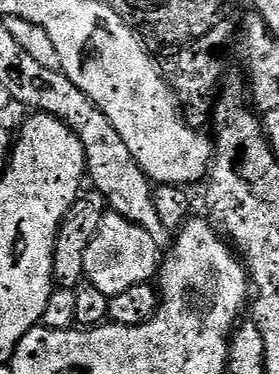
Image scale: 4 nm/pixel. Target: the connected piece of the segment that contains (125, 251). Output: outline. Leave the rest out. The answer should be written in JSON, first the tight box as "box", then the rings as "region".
{"box":[84,210,160,297],"region":[[[107,210],[100,228],[88,242],[84,266],[85,279],[100,286],[104,294],[112,297],[120,294],[120,290],[128,290],[128,286],[147,283],[157,273],[160,267],[160,245],[142,225],[120,212]]]}

